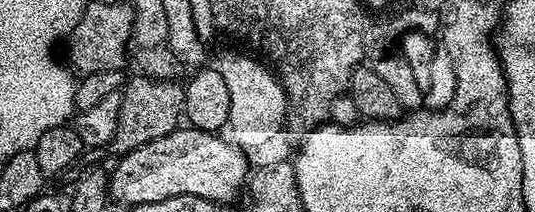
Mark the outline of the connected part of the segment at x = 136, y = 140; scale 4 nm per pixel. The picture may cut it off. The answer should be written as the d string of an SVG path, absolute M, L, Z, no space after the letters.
M134 75L131 81L129 78L125 82L121 90L120 119L116 123L116 135L112 142L115 154L136 151L136 147L144 147L179 128L184 117L184 89L178 84L177 80L157 81L141 75Z

